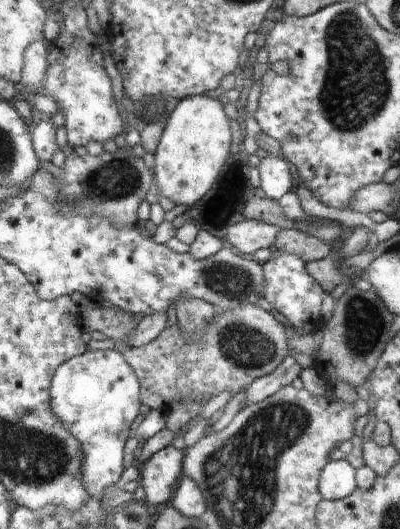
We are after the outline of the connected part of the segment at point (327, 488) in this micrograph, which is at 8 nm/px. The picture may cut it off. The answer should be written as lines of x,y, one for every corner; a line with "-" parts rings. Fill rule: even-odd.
347,459
331,461
321,472
318,488
323,499
345,499
358,489
357,469
353,468

